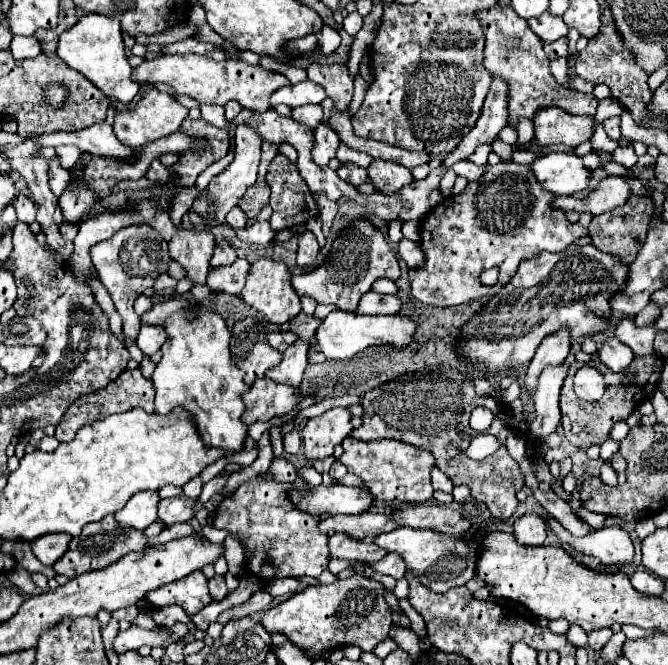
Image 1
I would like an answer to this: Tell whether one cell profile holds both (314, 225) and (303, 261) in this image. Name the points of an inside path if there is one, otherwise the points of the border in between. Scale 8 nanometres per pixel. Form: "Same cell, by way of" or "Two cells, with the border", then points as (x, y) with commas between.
Two cells, with the border (305, 230), (313, 232), (314, 236), (316, 237), (316, 240), (318, 241), (320, 250)

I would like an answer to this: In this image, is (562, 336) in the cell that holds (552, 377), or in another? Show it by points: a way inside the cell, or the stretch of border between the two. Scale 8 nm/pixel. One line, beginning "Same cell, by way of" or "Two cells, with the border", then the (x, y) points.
Two cells, with the border (534, 399), (539, 376), (545, 371), (545, 368), (565, 364), (570, 354)

